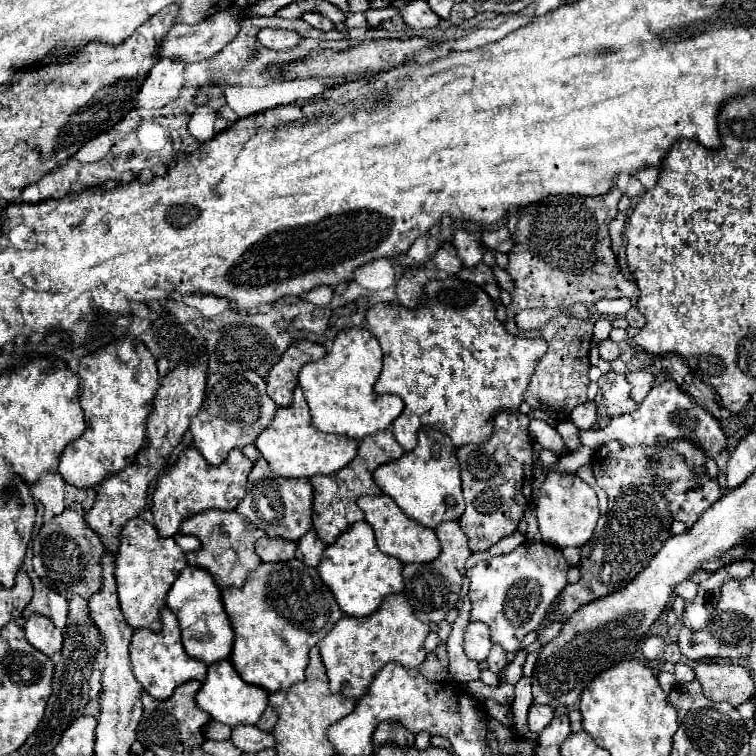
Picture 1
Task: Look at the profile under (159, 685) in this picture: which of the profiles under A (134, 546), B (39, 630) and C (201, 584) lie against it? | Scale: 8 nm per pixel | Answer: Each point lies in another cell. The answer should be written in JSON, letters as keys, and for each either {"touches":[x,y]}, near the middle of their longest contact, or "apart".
{"A":{"touches":[151,629]},"B":"apart","C":{"touches":[181,638]}}

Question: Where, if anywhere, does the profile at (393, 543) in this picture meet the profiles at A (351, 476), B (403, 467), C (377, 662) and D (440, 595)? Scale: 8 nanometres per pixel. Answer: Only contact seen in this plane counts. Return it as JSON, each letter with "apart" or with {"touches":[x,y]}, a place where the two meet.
{"A":{"touches":[359,506]},"B":{"touches":[405,514]},"C":"apart","D":{"touches":[436,557]}}

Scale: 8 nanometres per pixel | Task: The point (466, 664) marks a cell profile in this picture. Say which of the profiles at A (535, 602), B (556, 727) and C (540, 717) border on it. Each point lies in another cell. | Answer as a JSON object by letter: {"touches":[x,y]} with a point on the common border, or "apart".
{"A":{"touches":[471,607]},"B":"apart","C":"apart"}

